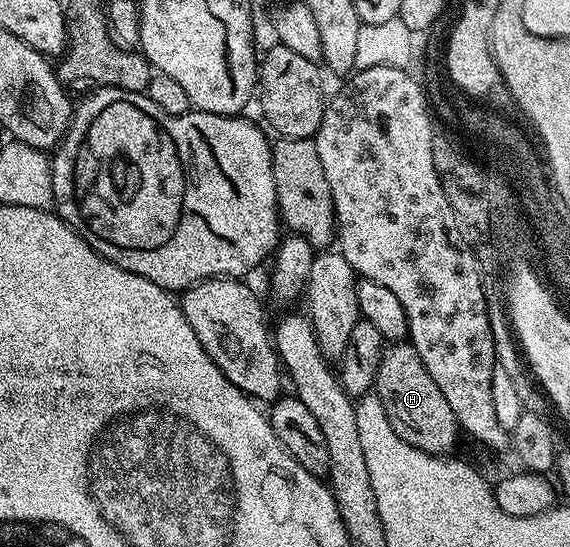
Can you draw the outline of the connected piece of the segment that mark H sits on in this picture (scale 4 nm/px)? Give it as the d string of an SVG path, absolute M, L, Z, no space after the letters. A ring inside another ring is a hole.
M410 340L396 341L384 348L374 392L379 404L385 407L393 431L397 431L405 443L436 455L447 455L454 450L451 448L461 438L459 420L453 415L453 407L449 407L445 395L441 395L441 387L433 383L433 375L425 371L425 363L421 363L421 355L417 355Z

